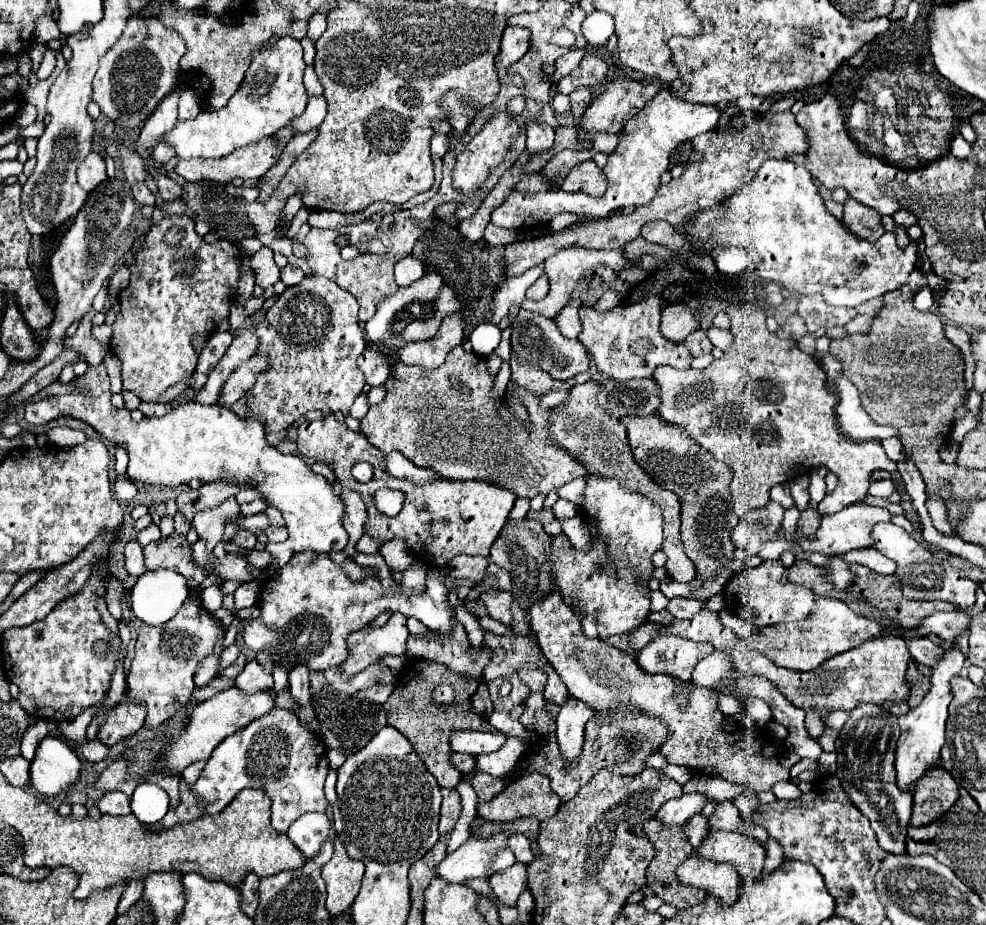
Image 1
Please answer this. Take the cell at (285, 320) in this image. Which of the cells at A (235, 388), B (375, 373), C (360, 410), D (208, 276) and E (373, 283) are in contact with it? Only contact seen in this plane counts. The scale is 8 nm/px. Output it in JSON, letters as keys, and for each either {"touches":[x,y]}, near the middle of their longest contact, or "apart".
{"A":{"touches":[260,373]},"B":{"touches":[358,367]},"C":{"touches":[353,402]},"D":"apart","E":{"touches":[352,296]}}

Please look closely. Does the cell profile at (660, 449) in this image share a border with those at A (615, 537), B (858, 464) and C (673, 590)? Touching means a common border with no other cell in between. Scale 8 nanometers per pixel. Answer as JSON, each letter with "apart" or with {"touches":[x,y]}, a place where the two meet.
{"A":"apart","B":{"touches":[698,444]},"C":{"touches":[701,587]}}

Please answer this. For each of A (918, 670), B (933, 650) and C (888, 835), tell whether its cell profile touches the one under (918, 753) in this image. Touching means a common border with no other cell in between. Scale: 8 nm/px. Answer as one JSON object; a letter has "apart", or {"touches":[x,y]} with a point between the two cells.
{"A":{"touches":[926,693]},"B":{"touches":[939,660]},"C":{"touches":[895,758]}}

